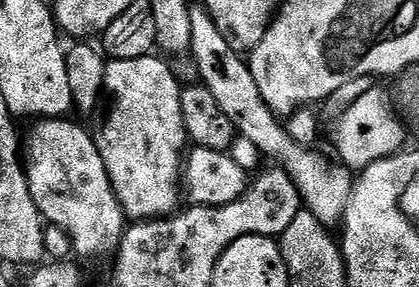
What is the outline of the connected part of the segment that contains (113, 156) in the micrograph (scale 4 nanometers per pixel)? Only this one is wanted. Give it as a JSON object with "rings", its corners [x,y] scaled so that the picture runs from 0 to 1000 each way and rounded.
{"rings":[[[358,188],[310,209],[263,206],[251,226],[248,331],[255,348],[260,334],[260,394],[227,484],[289,725],[317,774],[401,756],[425,735],[432,683],[437,697],[437,561],[446,544],[446,463],[432,366],[437,307],[432,293],[422,296],[420,258],[382,202],[382,192]]]}

